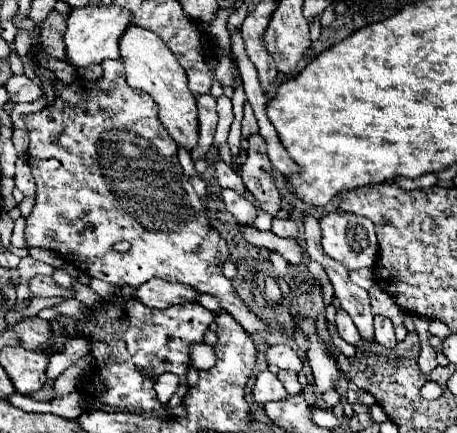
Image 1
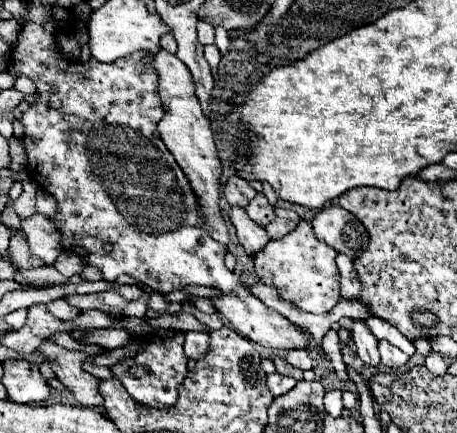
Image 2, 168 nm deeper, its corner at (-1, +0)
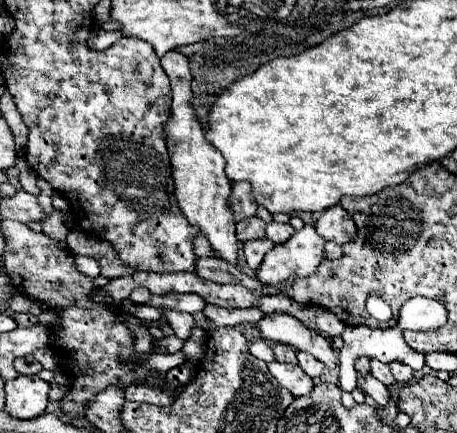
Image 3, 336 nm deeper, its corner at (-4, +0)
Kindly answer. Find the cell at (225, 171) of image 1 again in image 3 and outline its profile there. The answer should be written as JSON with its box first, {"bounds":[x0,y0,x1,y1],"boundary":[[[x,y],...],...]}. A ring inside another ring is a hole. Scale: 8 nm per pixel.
{"bounds":[231,183,257,223],"boundary":[[[233,183],[233,193],[231,193],[231,209],[233,209],[233,217],[235,223],[253,217],[257,213],[257,205],[253,203],[253,191],[249,183]]]}

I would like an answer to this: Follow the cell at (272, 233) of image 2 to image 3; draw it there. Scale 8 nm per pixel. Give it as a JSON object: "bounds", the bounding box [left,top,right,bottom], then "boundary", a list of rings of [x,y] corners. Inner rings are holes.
{"bounds":[267,221,295,243],"boundary":[[[273,221],[267,225],[267,237],[273,243],[285,243],[293,233],[295,233],[295,229],[289,223],[275,223]]]}

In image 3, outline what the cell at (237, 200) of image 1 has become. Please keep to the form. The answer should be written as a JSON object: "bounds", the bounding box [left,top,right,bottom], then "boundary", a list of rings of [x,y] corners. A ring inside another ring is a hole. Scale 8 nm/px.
{"bounds":[243,239,275,269],"boundary":[[[257,239],[257,241],[249,241],[243,245],[243,253],[245,253],[245,259],[249,263],[251,269],[259,269],[263,257],[267,251],[271,251],[275,247],[273,241],[269,239]]]}

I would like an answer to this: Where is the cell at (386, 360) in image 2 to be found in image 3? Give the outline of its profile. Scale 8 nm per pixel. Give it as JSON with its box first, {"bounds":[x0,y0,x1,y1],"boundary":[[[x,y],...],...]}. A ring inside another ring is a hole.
{"bounds":[389,363,415,385],"boundary":[[[391,363],[389,365],[391,367],[391,373],[393,373],[393,377],[397,379],[397,383],[401,383],[401,385],[405,385],[405,383],[409,383],[411,379],[413,379],[413,375],[415,375],[415,371],[413,369],[409,369],[409,367],[405,367],[403,363]]]}

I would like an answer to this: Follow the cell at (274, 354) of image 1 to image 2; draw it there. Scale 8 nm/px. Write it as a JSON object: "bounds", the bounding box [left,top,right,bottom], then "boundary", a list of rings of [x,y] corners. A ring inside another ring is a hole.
{"bounds":[286,349,314,371],"boundary":[[[290,349],[288,355],[286,355],[286,361],[288,361],[292,367],[298,367],[298,369],[302,369],[302,371],[314,367],[312,359],[310,359],[308,353],[302,351],[302,349]]]}

